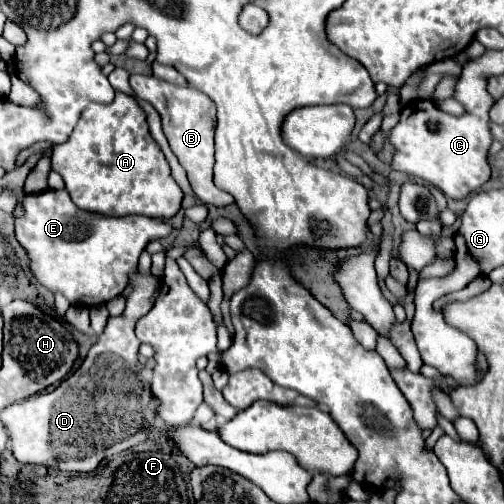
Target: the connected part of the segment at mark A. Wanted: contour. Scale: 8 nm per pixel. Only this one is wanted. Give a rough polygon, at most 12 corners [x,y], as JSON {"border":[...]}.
{"border":[[136,97],[92,103],[52,169],[72,201],[170,219],[182,189]]}

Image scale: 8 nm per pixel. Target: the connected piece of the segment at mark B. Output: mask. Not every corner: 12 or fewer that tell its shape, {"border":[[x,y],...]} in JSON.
{"border":[[130,75],[162,117],[194,193],[230,205],[212,181],[216,105],[194,87]]}

